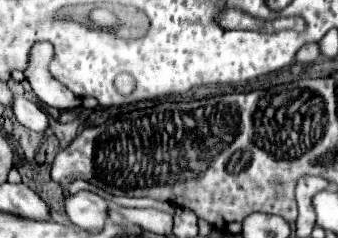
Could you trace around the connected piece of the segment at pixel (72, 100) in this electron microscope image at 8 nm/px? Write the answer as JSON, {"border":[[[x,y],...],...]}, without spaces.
{"border":[[[35,43],[29,55],[29,65],[25,69],[25,77],[45,105],[57,107],[57,109],[73,109],[81,105],[81,99],[69,93],[67,87],[63,87],[53,75],[49,73],[49,63],[53,59],[53,45],[51,43]]]}

